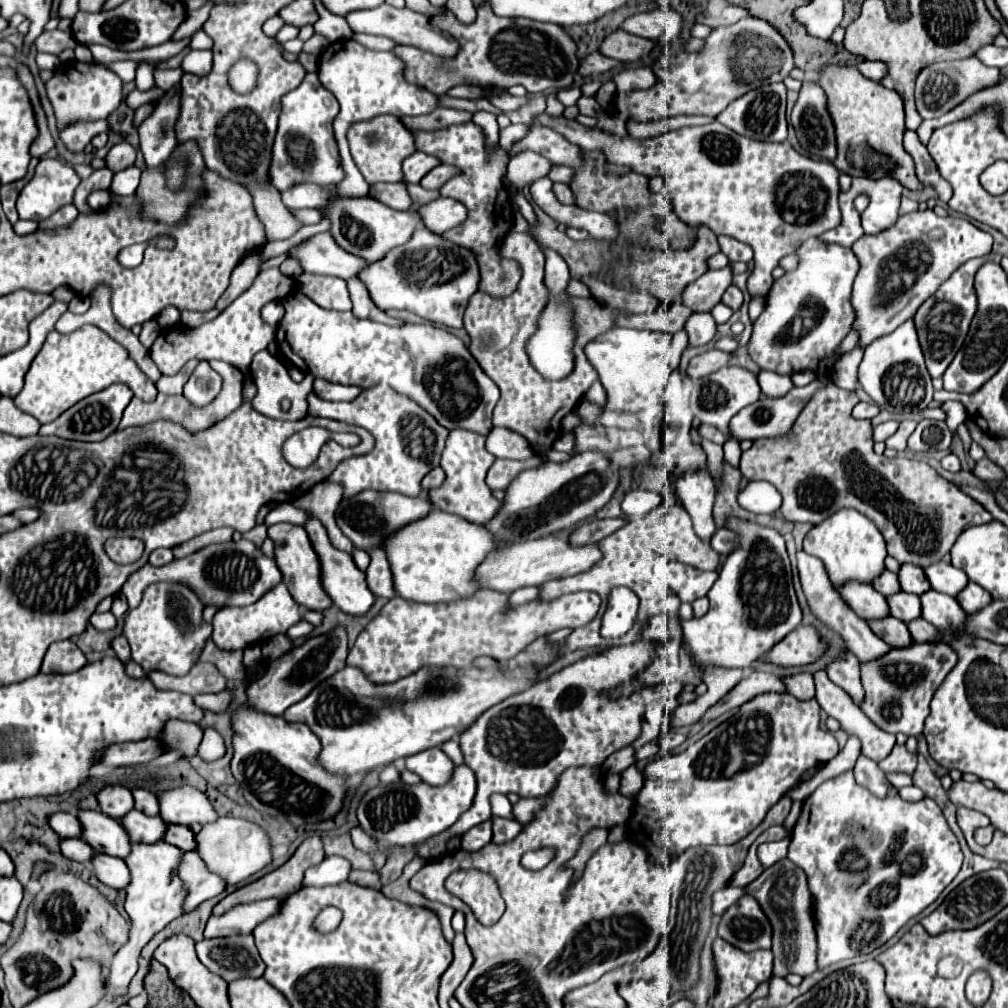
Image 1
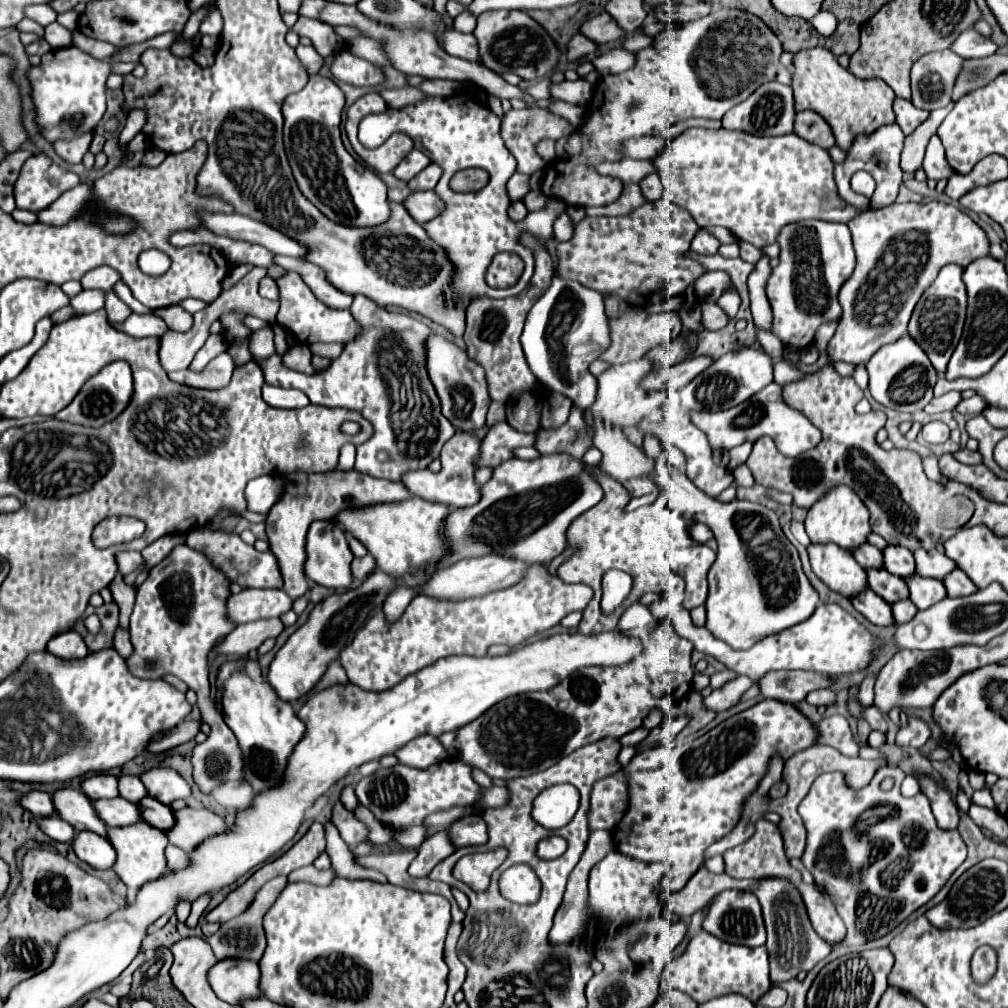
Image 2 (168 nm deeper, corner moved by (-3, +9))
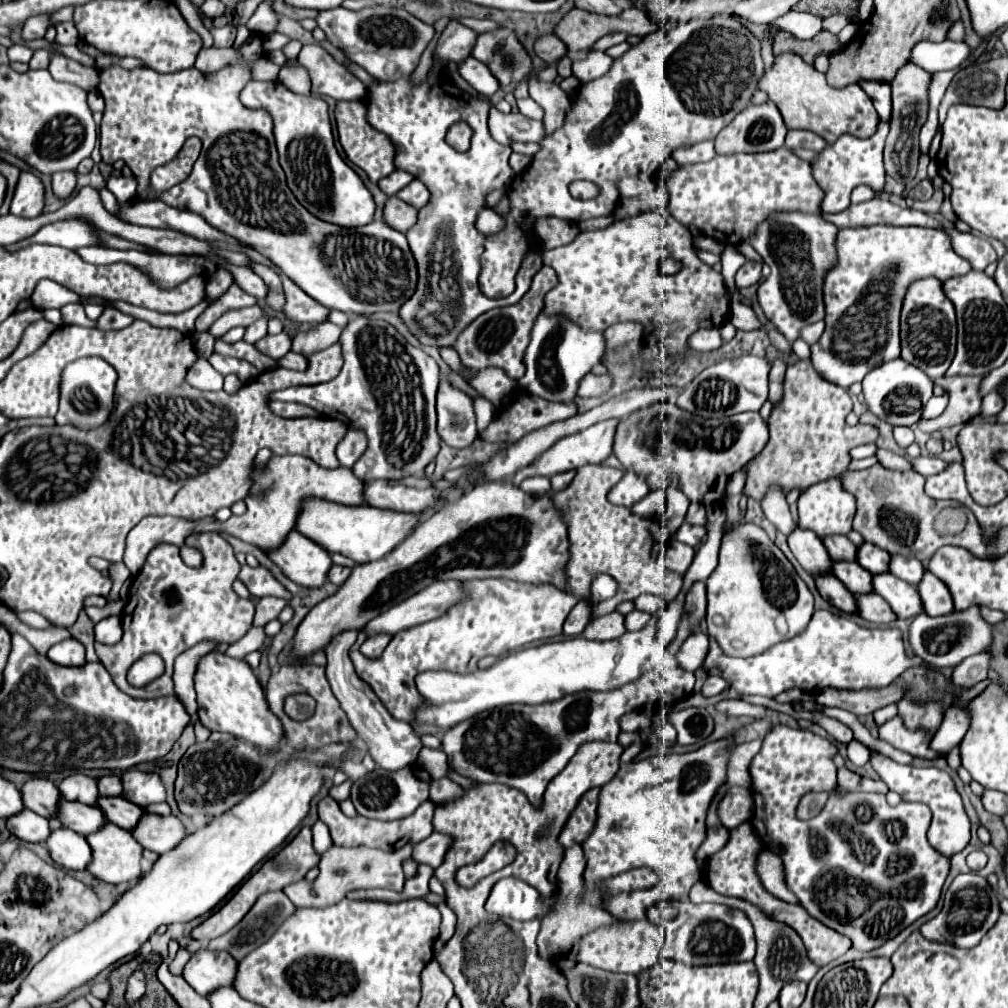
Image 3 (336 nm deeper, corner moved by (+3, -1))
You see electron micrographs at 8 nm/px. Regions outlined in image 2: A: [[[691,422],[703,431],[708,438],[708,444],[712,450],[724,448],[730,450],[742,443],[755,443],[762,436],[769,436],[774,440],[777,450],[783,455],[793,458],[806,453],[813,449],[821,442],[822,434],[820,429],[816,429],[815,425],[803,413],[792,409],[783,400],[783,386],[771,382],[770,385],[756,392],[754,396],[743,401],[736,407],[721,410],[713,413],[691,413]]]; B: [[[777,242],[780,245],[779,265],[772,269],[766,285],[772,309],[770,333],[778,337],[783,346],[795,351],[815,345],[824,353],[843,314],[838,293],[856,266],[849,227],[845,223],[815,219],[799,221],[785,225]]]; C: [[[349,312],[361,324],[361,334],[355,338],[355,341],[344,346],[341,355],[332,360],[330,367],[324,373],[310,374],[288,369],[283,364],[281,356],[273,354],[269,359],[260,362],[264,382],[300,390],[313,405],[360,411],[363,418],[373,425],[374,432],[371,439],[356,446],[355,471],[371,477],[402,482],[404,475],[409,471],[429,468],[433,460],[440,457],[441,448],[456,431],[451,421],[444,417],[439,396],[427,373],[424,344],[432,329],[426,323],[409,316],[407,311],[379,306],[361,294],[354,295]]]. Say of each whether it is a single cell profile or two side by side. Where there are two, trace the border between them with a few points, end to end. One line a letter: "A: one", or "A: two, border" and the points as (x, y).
A: one
B: two, border (837, 322), (825, 322), (815, 332), (814, 344)
C: one

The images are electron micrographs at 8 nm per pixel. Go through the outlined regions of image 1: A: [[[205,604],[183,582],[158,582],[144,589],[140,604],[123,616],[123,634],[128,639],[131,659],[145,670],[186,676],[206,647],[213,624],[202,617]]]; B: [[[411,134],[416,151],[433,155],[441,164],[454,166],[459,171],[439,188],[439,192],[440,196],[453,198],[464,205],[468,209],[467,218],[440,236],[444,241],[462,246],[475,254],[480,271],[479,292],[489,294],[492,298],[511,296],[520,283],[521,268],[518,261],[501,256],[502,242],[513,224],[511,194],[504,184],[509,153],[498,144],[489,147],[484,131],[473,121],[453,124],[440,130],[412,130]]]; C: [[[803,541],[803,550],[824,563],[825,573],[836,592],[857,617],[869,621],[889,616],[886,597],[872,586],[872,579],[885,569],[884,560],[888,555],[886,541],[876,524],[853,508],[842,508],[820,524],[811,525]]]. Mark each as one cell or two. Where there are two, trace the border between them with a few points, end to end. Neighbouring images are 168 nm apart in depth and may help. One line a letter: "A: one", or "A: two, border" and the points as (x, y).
A: one
B: one
C: two, border (871, 583), (845, 580), (835, 587)

